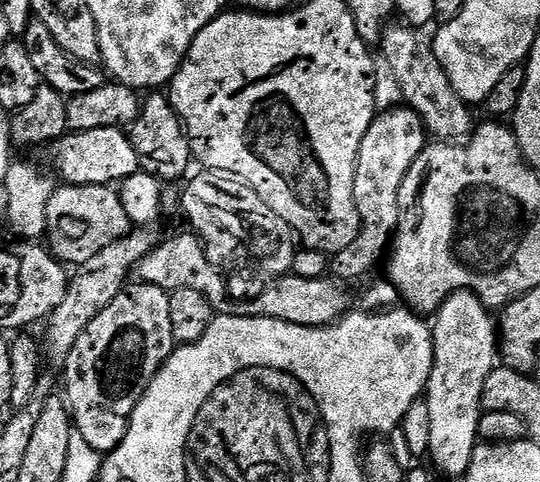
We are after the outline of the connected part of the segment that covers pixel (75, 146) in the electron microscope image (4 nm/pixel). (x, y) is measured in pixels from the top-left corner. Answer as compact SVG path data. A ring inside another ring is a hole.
M98 127L98 131L69 132L51 146L52 165L60 172L61 182L70 185L115 186L138 172L136 152L123 128Z

